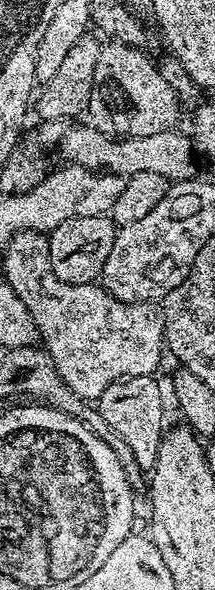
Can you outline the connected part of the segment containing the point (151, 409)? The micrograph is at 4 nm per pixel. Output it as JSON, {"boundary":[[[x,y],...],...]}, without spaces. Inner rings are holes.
{"boundary":[[[142,375],[119,379],[97,400],[99,415],[103,423],[119,438],[118,442],[127,447],[140,472],[150,473],[155,469],[157,449],[163,440],[165,424],[163,424],[163,391],[159,388],[155,375]]]}

